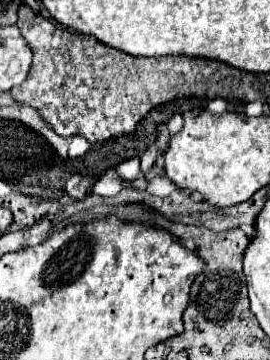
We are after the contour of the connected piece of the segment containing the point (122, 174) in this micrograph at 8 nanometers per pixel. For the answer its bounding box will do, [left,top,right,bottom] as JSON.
[115,157,139,181]

